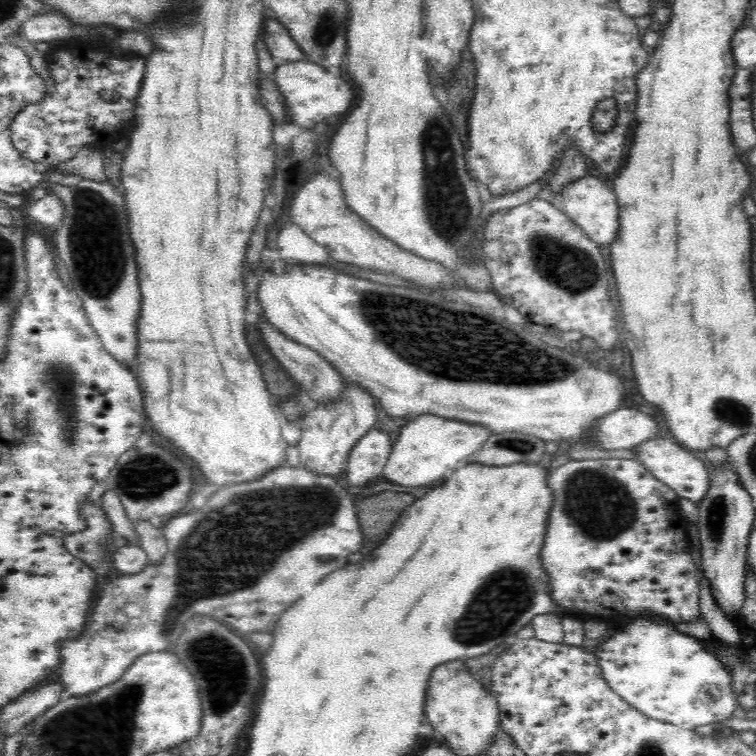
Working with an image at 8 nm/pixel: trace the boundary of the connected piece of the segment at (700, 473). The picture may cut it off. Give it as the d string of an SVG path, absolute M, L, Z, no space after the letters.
M659 435L630 449L636 451L637 457L642 460L646 469L654 474L654 477L670 486L679 497L698 504L708 493L711 480L710 472L706 469L704 461L696 453L684 449L674 438Z

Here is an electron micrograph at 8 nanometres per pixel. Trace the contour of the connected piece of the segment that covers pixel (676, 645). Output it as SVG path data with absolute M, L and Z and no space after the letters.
M660 614L660 620L652 621L650 615L642 615L640 618L636 618L623 628L617 628L617 631L608 638L608 640L597 646L595 655L602 671L604 680L610 686L610 689L614 690L616 695L622 698L622 701L628 702L630 706L634 706L634 709L641 711L647 718L654 718L654 720L668 722L672 725L692 730L709 730L714 726L720 726L721 722L728 719L737 717L738 714L738 699L736 699L736 692L732 691L731 674L725 670L724 665L719 661L717 657L712 655L709 651L702 646L699 639L692 635L678 631L675 628L675 624L668 619L668 617Z

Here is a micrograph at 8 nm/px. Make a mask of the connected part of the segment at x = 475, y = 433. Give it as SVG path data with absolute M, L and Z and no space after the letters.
M417 415L403 426L393 444L382 476L387 482L402 486L428 486L453 472L458 463L468 458L488 440L493 432L488 427L438 415Z

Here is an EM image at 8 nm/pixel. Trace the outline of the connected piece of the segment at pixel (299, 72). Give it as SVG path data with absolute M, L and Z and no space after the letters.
M296 61L277 65L274 81L284 97L284 105L288 109L290 122L307 129L312 129L324 118L335 119L352 108L356 98L354 84L344 77L340 77L335 70L327 69L312 61Z

